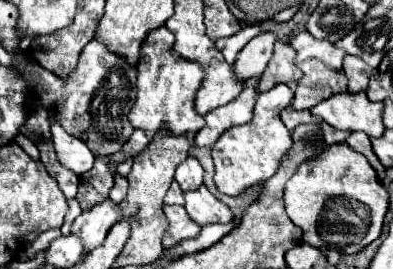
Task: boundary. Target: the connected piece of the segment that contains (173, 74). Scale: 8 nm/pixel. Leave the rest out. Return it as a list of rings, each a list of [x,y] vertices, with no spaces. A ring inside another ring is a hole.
[[[159,27],[151,31],[141,47],[141,59],[137,65],[137,99],[129,113],[129,121],[133,129],[145,131],[151,139],[155,139],[161,129],[171,135],[195,137],[195,133],[205,125],[205,119],[195,113],[193,101],[195,93],[203,81],[203,67],[193,61],[183,61],[173,51],[173,33],[167,27]]]

